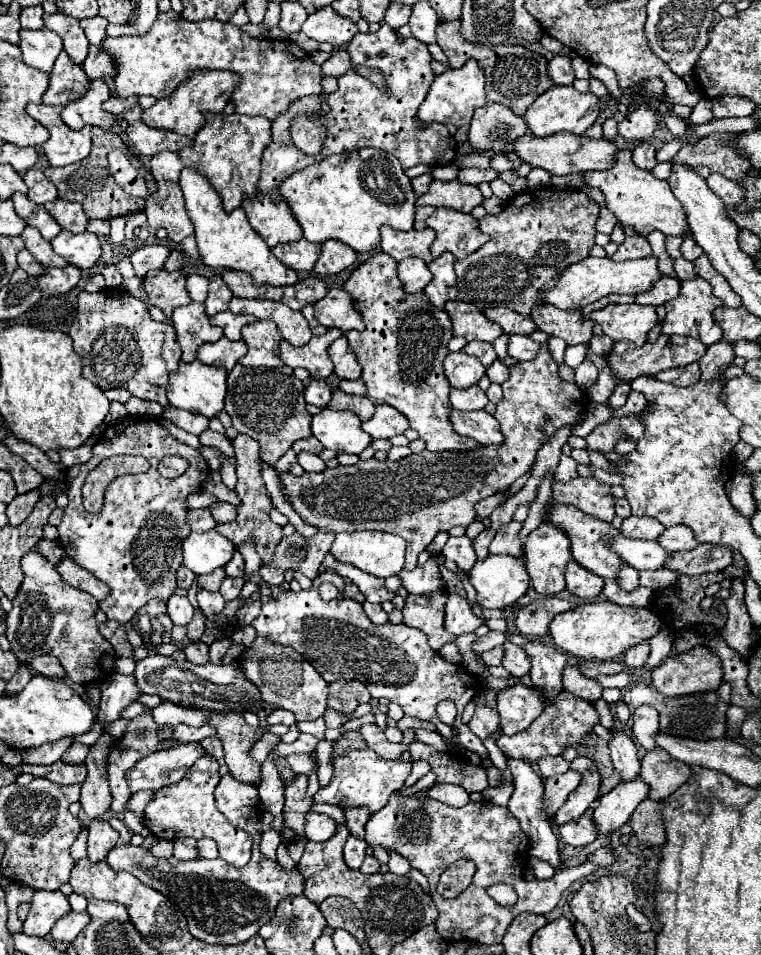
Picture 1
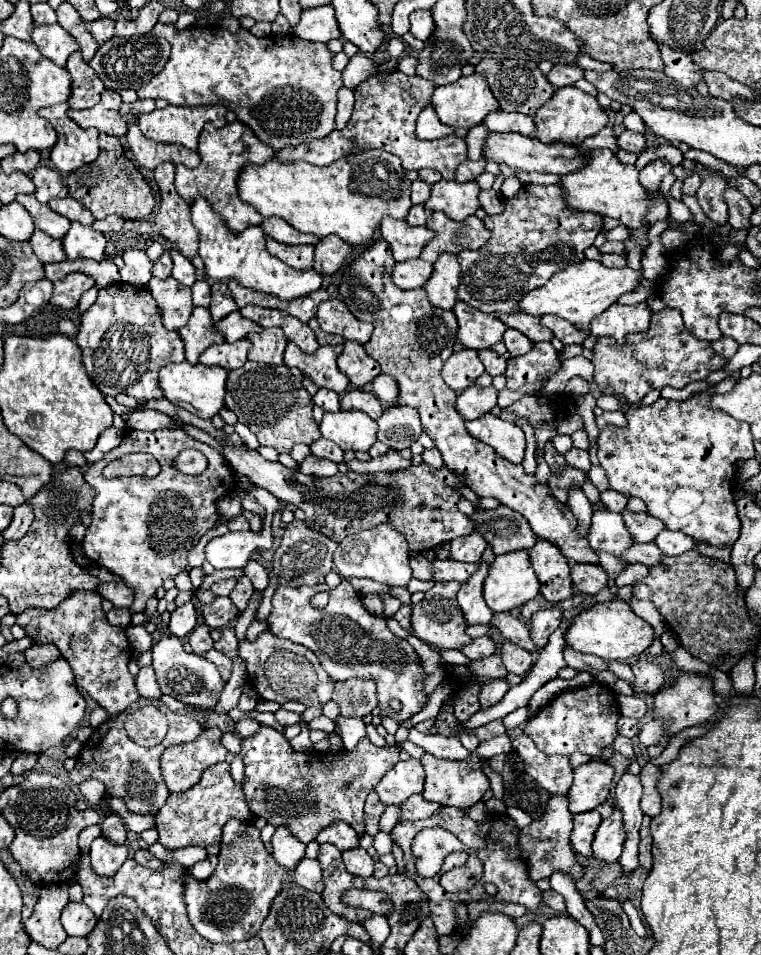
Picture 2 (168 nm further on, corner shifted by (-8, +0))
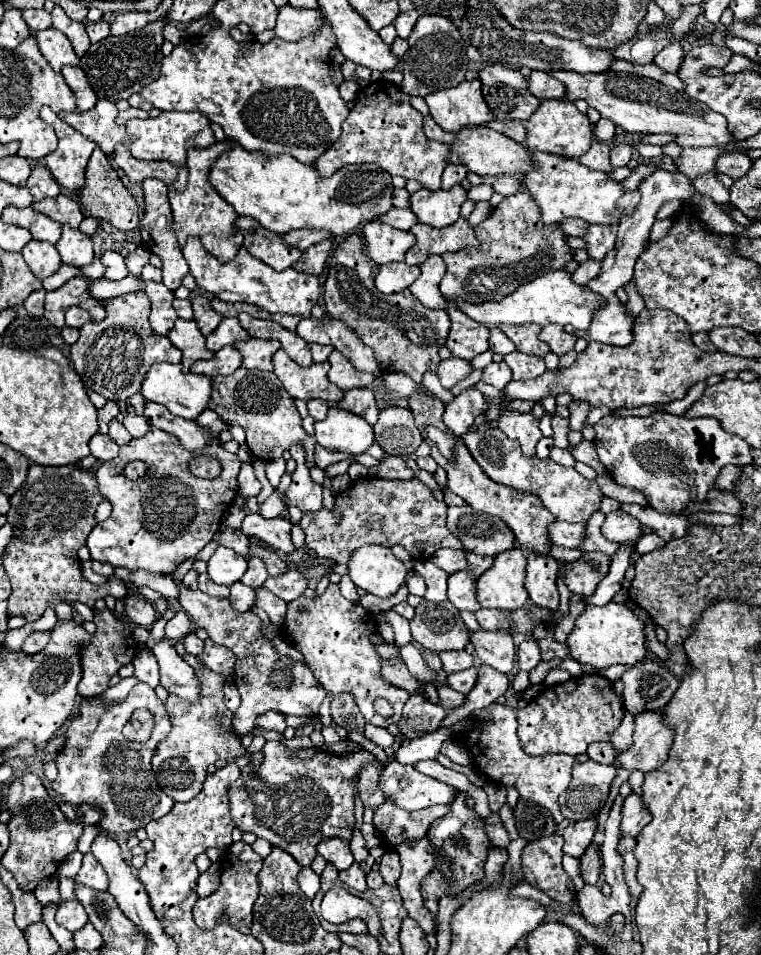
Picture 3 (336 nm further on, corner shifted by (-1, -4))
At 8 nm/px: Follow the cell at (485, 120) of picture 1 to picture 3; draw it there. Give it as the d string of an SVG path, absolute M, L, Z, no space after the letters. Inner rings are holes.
M493 120L493 122L487 122L485 126L509 136L511 140L515 140L519 144L525 142L525 126L523 126L523 122L499 122L499 120Z

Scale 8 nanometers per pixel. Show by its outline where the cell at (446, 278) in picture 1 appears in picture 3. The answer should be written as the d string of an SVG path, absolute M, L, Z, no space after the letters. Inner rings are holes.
M429 256L421 266L419 278L409 286L409 292L425 308L445 308L447 300L439 290L439 282L445 276L445 262L441 256Z

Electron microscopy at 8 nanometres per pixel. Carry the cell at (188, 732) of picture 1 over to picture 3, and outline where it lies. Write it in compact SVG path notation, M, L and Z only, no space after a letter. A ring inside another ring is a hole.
M139 682L123 702L103 704L99 696L81 698L77 716L71 718L69 728L65 730L65 746L53 758L57 764L57 778L51 782L51 788L73 806L83 802L103 808L105 816L99 826L103 832L127 834L137 828L147 826L151 820L165 816L173 808L173 798L169 798L161 788L157 788L155 774L151 772L151 756L171 728L169 716L163 702L157 698L155 690ZM137 708L152 711L155 727L151 738L143 744L133 744L123 736L123 726Z

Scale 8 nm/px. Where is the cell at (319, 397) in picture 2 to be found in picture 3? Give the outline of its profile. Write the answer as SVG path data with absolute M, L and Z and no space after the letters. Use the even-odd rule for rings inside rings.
M313 398L313 400L307 402L307 410L309 410L309 416L311 416L313 420L325 420L327 410L329 410L329 402Z

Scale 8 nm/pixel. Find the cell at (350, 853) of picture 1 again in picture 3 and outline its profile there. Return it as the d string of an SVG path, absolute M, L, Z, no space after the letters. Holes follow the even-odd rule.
M355 862L351 868L347 868L345 872L339 872L339 878L343 884L347 884L349 888L357 890L357 892L365 892L367 884L365 884L365 872L363 868Z

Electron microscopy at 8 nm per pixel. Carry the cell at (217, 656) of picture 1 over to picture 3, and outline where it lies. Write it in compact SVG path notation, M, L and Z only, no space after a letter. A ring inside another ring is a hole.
M183 654L183 660L193 666L197 678L201 680L201 698L197 700L197 704L189 704L189 700L181 700L179 696L169 694L169 698L165 700L165 708L173 728L165 736L165 740L157 744L157 750L151 760L161 790L175 802L189 802L201 792L207 776L207 766L215 764L217 760L233 760L235 756L247 754L239 736L231 728L233 712L227 710L223 704L225 680L219 674L203 668L191 654Z

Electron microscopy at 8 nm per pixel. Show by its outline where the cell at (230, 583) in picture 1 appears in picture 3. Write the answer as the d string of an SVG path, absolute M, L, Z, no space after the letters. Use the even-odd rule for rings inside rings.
M237 582L235 586L231 586L231 598L229 600L237 612L247 612L255 604L255 590L245 586L243 582Z

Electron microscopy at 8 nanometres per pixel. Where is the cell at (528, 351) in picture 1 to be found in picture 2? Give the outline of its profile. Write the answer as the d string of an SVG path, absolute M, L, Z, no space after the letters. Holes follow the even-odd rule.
M508 328L504 332L502 340L504 340L504 344L506 344L506 348L508 348L508 352L512 356L524 356L524 354L528 354L532 350L532 340L528 340L522 332L518 332L514 328Z

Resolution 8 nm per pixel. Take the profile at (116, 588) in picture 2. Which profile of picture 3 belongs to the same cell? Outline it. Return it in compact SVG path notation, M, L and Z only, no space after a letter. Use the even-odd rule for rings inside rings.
M131 594L125 598L125 614L137 626L151 626L159 618L155 606L137 594Z

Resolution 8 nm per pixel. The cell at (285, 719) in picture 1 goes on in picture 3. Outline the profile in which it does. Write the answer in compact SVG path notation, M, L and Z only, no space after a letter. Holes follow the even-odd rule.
M265 712L265 714L257 716L255 726L263 728L263 730L275 730L275 732L285 732L285 728L287 728L285 716L277 714L277 712Z

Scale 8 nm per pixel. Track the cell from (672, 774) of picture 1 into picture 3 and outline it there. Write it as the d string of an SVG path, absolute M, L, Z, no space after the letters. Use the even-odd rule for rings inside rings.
M631 794L621 808L621 836L637 838L641 828L645 828L645 824L649 824L649 818L651 818L651 814L643 808L641 796Z

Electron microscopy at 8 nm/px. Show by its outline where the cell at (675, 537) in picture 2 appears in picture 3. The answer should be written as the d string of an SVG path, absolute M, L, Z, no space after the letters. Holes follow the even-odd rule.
M647 532L645 536L641 536L641 538L637 540L635 552L637 552L637 554L649 554L649 552L653 552L653 550L657 550L657 548L663 548L663 546L665 546L665 540L663 540L659 534Z

